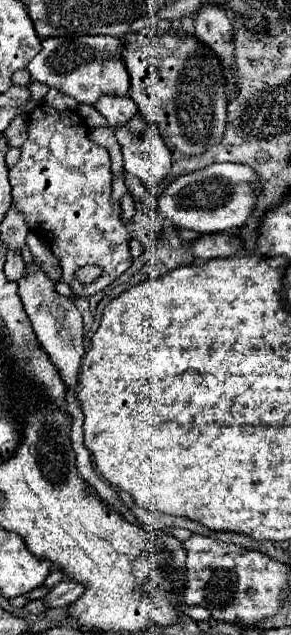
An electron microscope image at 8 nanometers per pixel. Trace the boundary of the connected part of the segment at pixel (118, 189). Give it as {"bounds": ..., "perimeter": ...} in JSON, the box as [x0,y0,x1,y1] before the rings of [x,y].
{"bounds":[113,172,127,204],"perimeter":[[[123,172],[121,174],[117,174],[115,176],[115,180],[113,180],[113,202],[115,204],[121,204],[121,198],[127,194],[127,188],[125,188],[125,182],[123,182]]]}

